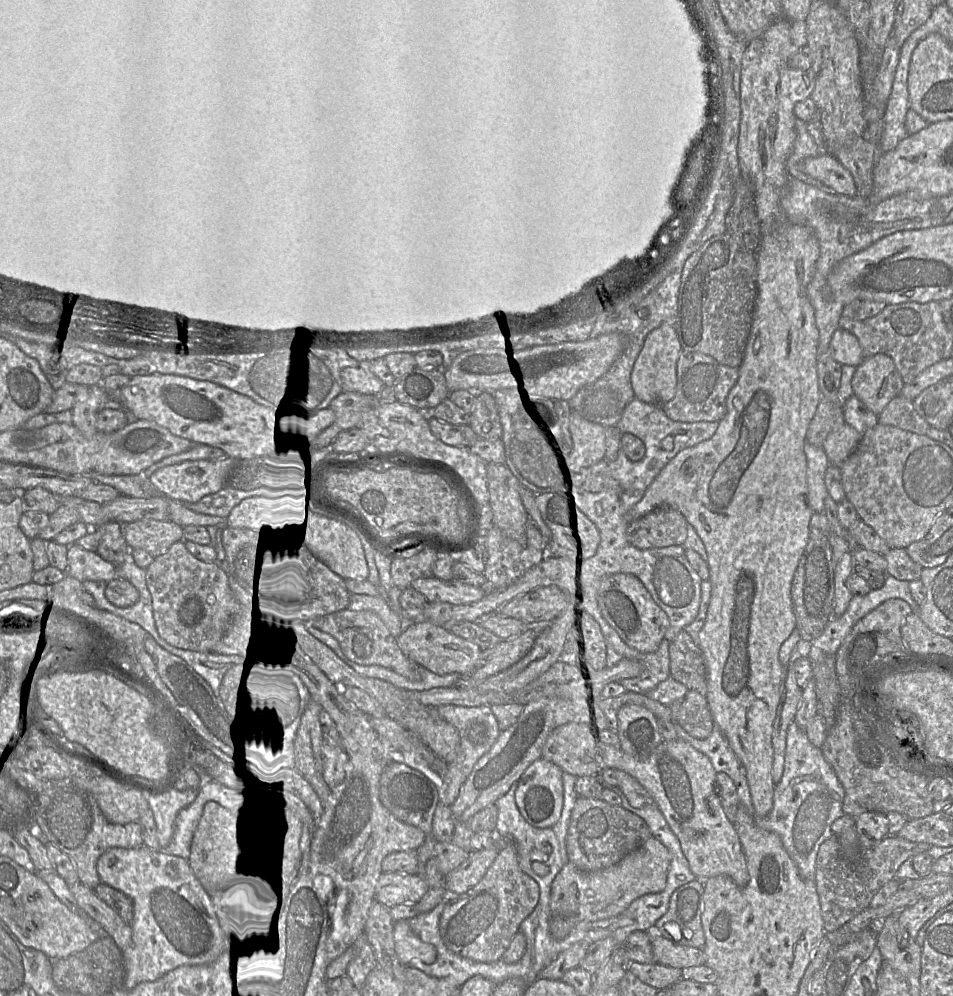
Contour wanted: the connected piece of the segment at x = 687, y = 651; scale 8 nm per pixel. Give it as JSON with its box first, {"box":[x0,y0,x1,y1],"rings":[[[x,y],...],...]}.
{"box":[670,629,707,695],"rings":[[[685,629],[670,642],[671,676],[702,695],[707,694],[707,672],[702,651]]]}

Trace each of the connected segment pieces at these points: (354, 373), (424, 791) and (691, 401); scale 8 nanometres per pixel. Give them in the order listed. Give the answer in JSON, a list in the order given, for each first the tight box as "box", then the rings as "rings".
[{"box":[341,361,385,397],"rings":[[[369,361],[359,362],[358,367],[347,367],[341,372],[342,391],[378,397],[385,384],[371,372]]]},{"box":[379,762,439,834],"rings":[[[391,762],[380,777],[379,796],[382,804],[400,821],[421,829],[425,834],[431,832],[431,822],[439,802],[437,787],[424,774],[412,769],[405,763]]]},{"box":[662,351,739,422],"rings":[[[682,351],[677,362],[677,388],[674,398],[662,406],[664,413],[678,422],[719,422],[727,413],[726,400],[739,378],[739,368],[717,362],[700,352]]]}]

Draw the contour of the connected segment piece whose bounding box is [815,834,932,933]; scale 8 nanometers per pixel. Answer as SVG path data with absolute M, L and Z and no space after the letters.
M832 835L819 848L816 858L815 883L820 899L826 933L833 932L870 906L874 895L895 878L900 865L914 855L926 852L932 845L911 842L898 836L887 835L871 848L861 848L857 860L844 858L837 835Z

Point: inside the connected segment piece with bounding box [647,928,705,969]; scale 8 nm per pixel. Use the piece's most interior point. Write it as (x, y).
(666, 952)

